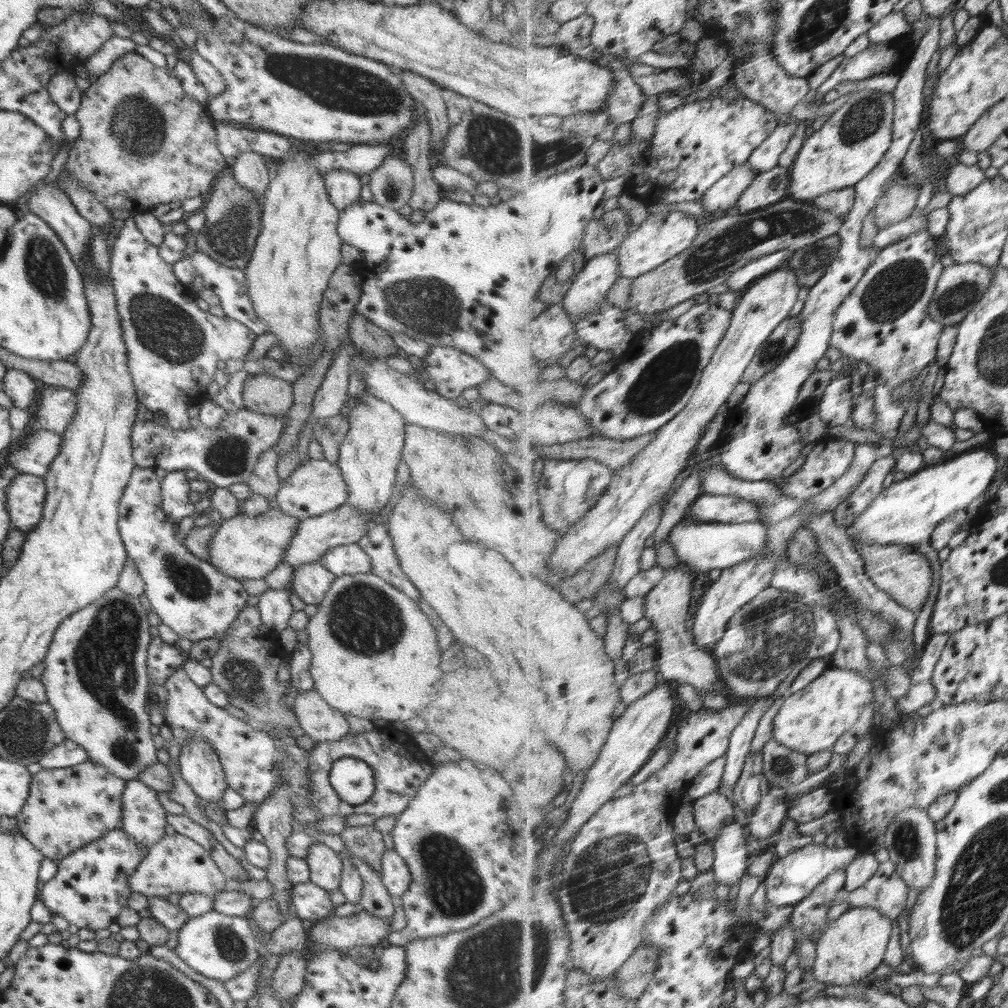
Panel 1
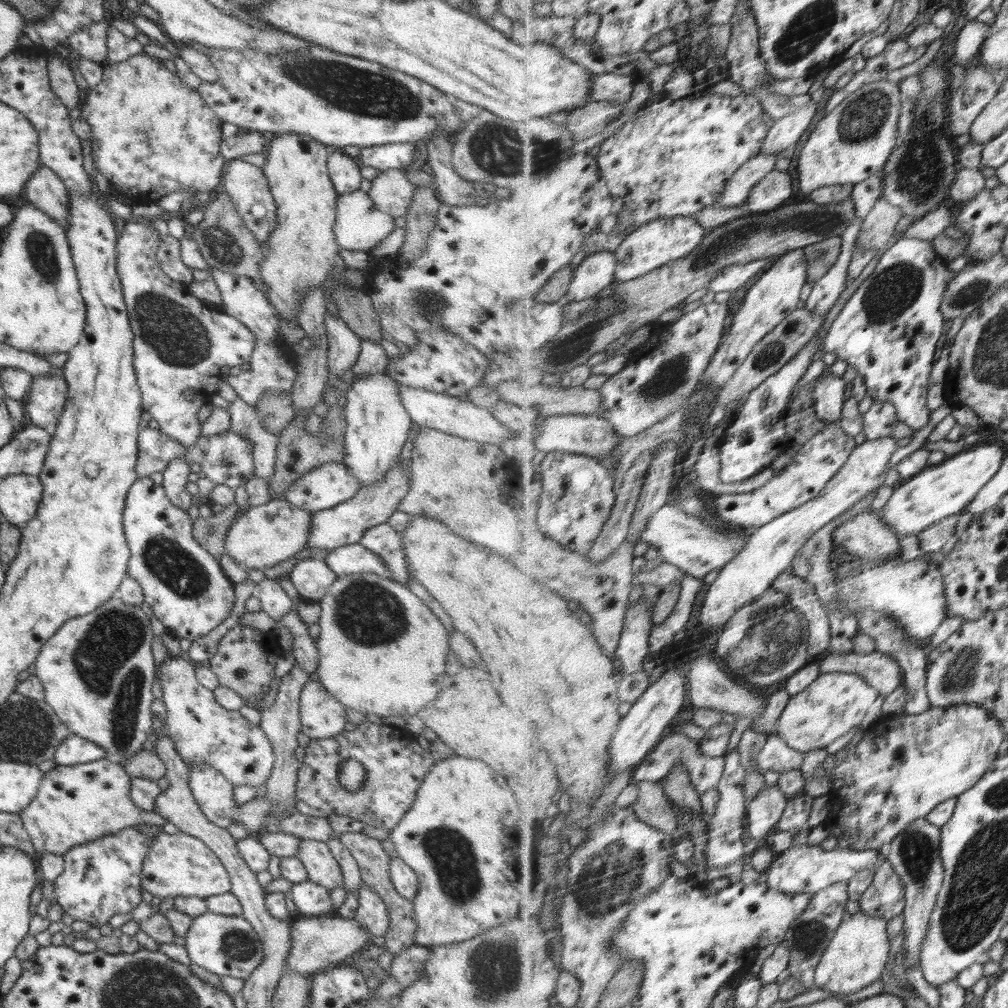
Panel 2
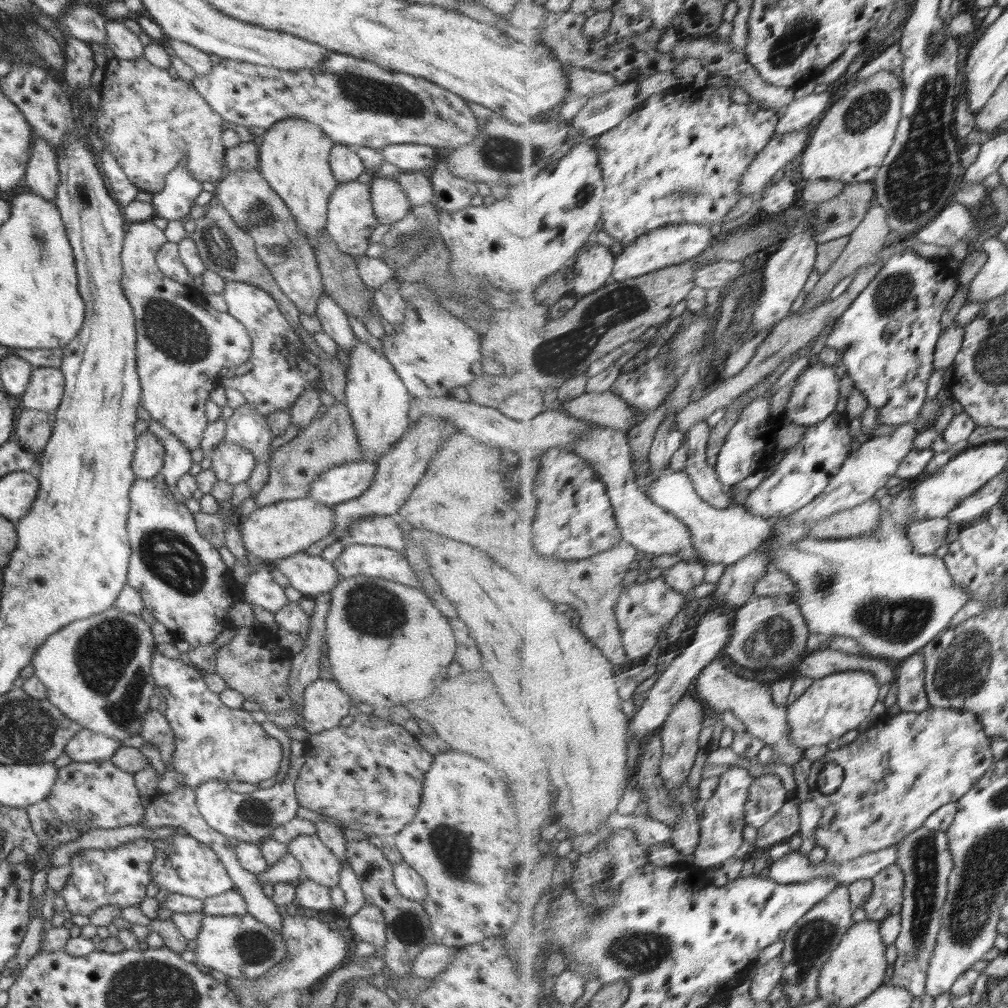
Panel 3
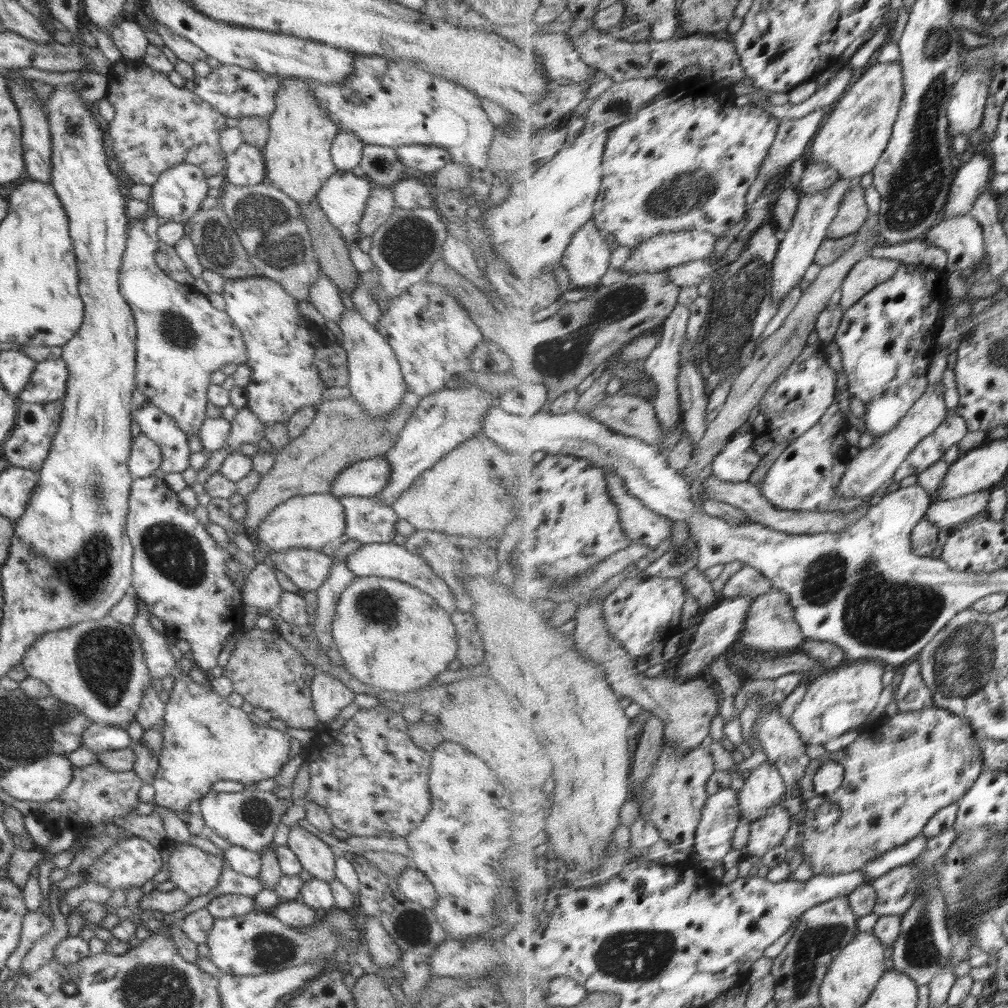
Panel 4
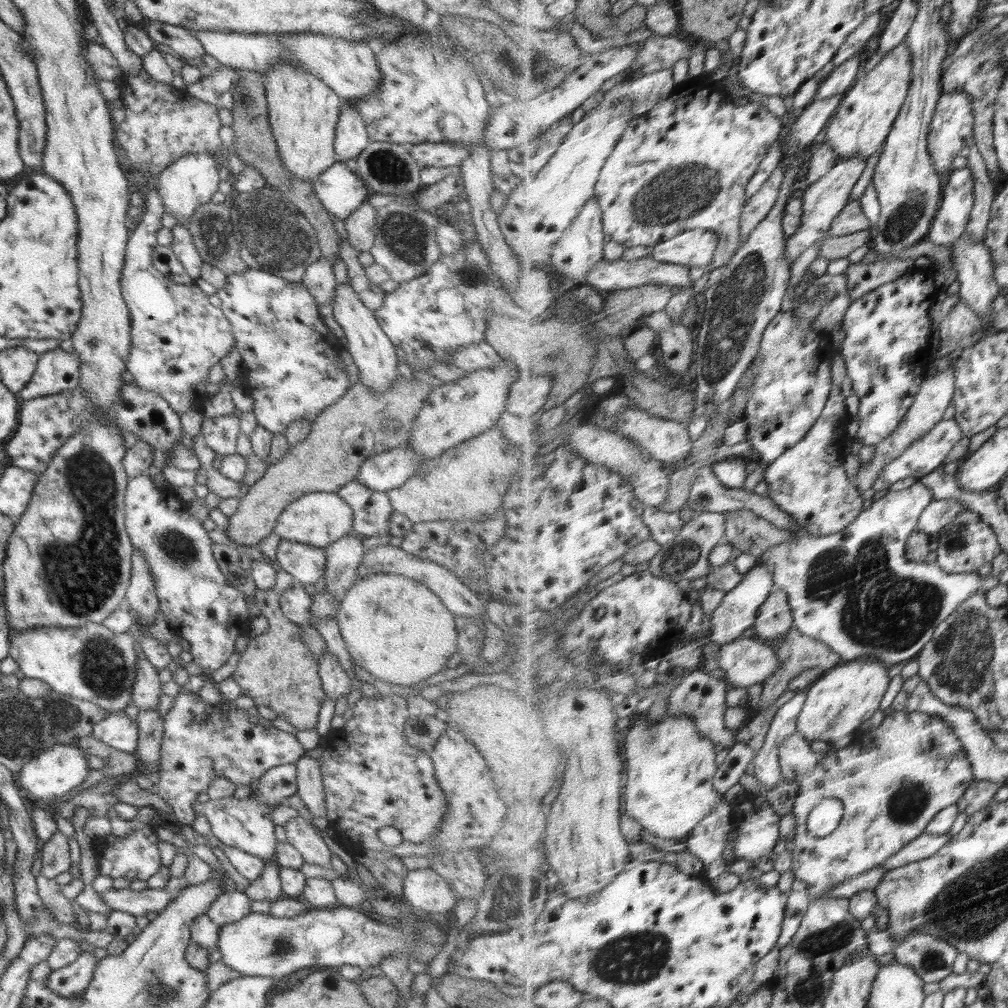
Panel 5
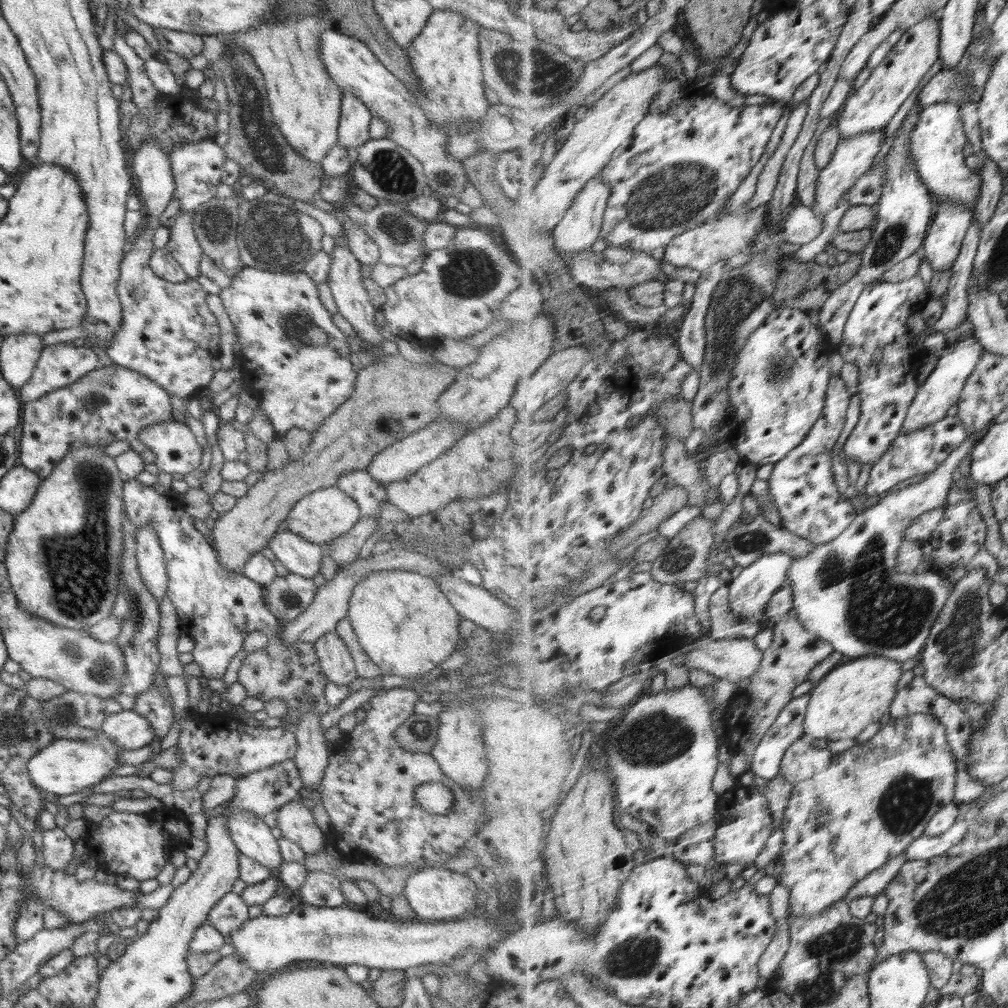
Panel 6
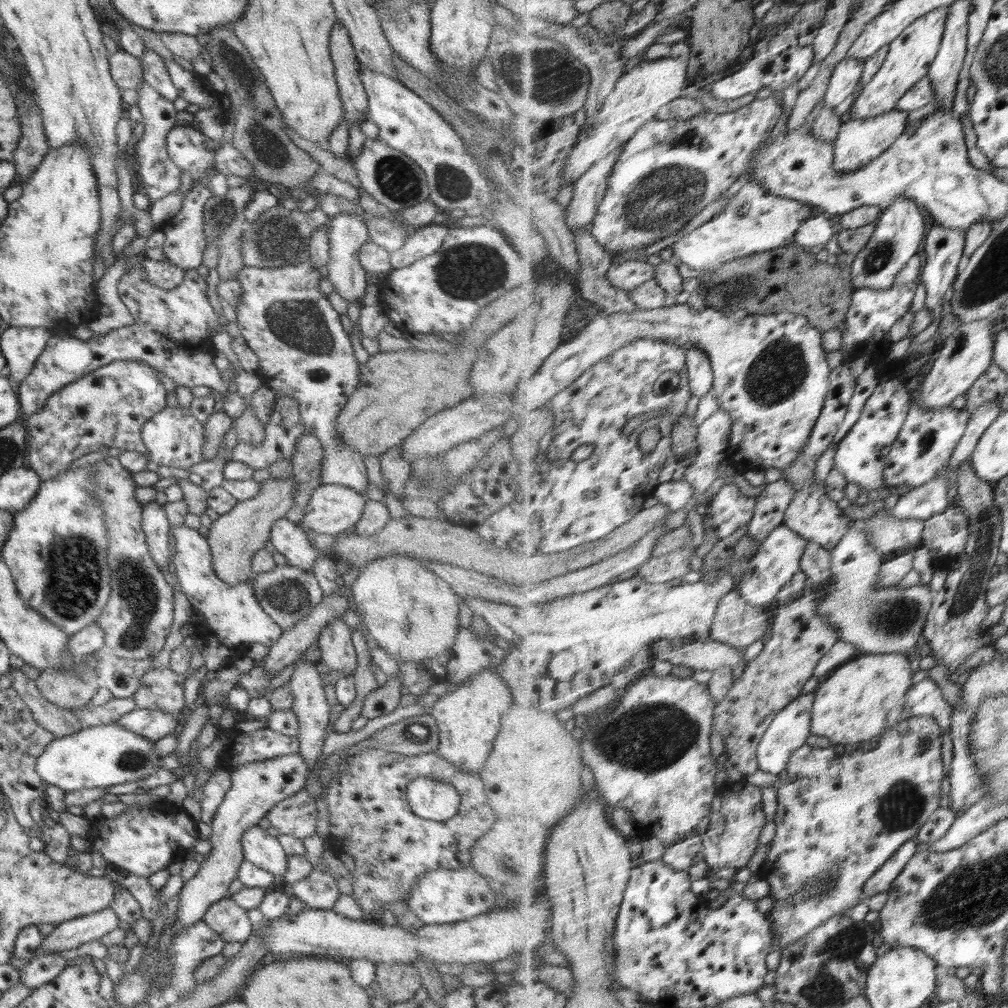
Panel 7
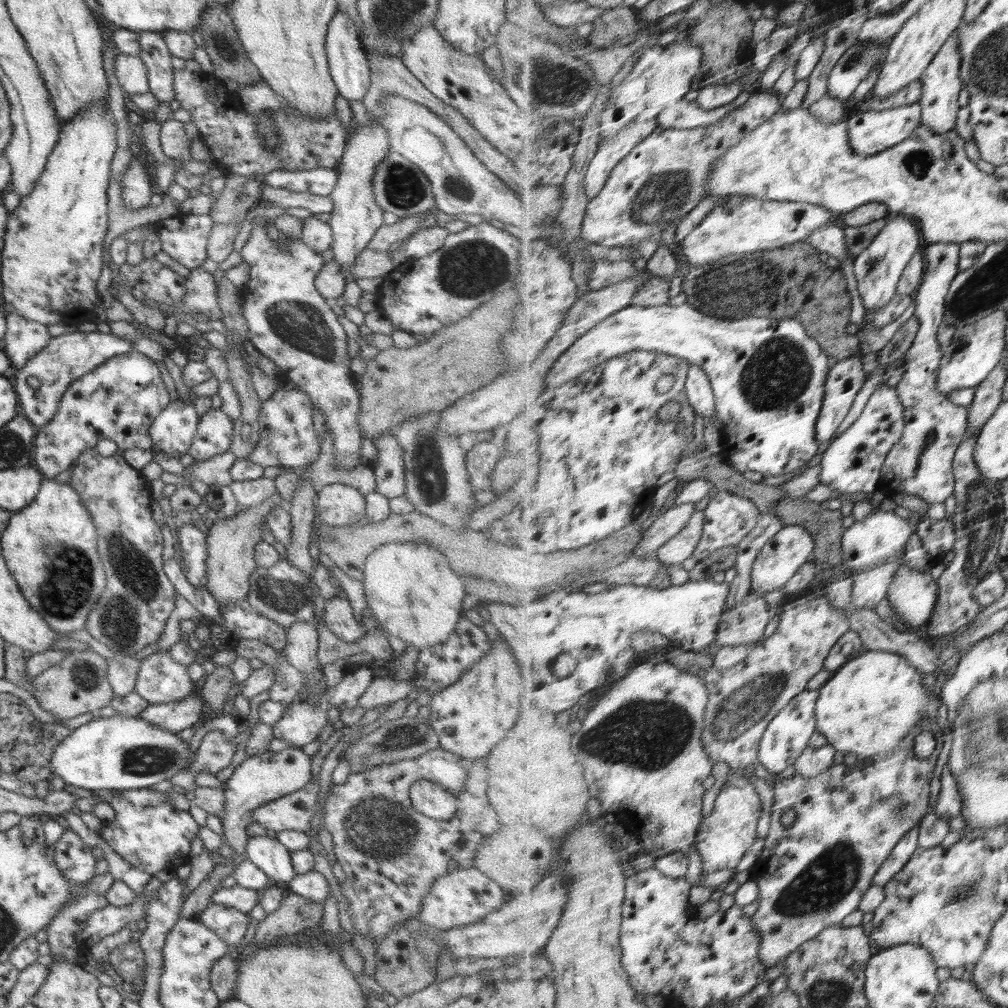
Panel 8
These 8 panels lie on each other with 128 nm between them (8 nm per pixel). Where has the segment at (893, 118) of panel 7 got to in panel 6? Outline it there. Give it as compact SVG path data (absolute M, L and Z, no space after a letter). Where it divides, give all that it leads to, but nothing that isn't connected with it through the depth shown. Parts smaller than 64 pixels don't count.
M886 128L884 130L874 130L874 132L862 132L860 136L852 136L848 140L843 140L836 152L834 160L824 169L821 170L817 182L815 213L820 217L828 216L828 212L838 208L840 200L843 199L856 184L862 179L864 174L870 172L873 167L882 145L886 140Z

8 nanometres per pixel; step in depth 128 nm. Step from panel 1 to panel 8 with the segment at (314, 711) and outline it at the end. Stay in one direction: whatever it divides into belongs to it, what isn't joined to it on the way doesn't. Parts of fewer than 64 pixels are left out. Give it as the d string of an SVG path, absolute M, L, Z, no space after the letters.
M336 598L325 602L324 626L342 642L356 643L364 634L352 616L352 606L346 598Z

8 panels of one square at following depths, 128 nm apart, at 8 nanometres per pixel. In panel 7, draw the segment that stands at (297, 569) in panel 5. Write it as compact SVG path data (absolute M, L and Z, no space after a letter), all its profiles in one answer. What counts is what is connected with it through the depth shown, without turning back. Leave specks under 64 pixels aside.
M286 517L272 523L270 542L275 549L286 558L288 564L302 570L312 570L316 558L321 555L317 547L308 541L307 534L302 528Z

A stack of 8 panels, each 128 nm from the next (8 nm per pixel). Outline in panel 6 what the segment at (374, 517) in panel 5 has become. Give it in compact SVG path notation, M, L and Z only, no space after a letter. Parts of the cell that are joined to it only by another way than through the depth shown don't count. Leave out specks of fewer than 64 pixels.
M366 469L344 473L335 485L356 501L362 517L380 518L380 502L387 499L387 490Z

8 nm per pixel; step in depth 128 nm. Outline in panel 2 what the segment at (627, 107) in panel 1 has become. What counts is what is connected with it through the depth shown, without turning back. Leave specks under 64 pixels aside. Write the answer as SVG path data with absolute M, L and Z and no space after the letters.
M598 73L593 76L592 101L612 101L626 106L632 100L637 82L634 76Z

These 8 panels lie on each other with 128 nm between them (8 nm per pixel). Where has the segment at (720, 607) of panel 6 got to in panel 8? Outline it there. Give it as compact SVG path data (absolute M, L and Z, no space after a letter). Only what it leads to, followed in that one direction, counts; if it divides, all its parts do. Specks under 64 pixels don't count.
M750 594L745 601L724 612L716 645L721 648L761 642L775 615L766 599Z

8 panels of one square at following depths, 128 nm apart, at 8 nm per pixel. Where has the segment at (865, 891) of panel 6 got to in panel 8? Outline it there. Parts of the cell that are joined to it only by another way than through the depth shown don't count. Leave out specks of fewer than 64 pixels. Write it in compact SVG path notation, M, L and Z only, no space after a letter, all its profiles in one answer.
M921 825L915 826L906 837L904 837L892 851L891 858L883 864L878 875L875 876L874 886L886 887L895 879L899 872L904 870L912 857L921 850L919 840Z

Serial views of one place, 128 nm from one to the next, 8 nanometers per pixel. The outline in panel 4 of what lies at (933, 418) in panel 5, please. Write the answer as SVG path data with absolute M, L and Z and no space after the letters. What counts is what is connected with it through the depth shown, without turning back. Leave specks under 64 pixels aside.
M939 382L929 385L926 395L920 398L904 420L892 432L877 438L874 444L852 459L843 484L839 488L839 497L845 499L863 499L872 497L888 480L892 480L902 463L916 450L927 436L934 434L949 418L946 406L946 384Z

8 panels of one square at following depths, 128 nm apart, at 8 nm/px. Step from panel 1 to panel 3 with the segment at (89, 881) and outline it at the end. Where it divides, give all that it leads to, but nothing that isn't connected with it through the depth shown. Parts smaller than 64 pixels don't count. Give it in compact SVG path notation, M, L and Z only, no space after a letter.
M138 838L114 849L82 849L70 859L72 871L68 876L60 896L72 914L87 918L93 910L113 904L121 910L127 906L139 906L146 896L146 886L151 883L150 864L155 857L152 841Z

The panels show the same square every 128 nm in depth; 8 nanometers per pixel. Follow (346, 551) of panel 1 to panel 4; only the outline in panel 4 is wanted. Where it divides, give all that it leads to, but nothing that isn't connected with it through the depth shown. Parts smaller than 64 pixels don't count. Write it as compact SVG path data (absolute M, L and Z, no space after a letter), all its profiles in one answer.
M372 543L363 544L354 552L345 558L348 568L357 576L377 576L387 579L401 580L406 584L411 584L430 596L444 611L456 611L456 600L450 592L450 588L433 573L432 568L426 564L426 561L418 555L408 552L402 545L396 543Z

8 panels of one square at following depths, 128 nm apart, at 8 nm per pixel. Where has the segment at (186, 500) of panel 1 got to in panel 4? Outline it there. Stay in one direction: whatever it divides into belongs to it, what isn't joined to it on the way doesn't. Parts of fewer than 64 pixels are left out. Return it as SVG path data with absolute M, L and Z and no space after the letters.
M147 400L141 408L133 410L132 419L140 426L142 434L162 448L159 466L162 472L182 473L190 467L188 436L171 416Z

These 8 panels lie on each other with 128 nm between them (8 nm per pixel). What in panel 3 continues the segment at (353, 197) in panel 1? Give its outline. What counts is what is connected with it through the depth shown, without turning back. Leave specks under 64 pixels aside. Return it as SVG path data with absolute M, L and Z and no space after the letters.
M335 144L331 149L329 165L337 184L354 182L365 171L356 150L342 144Z

